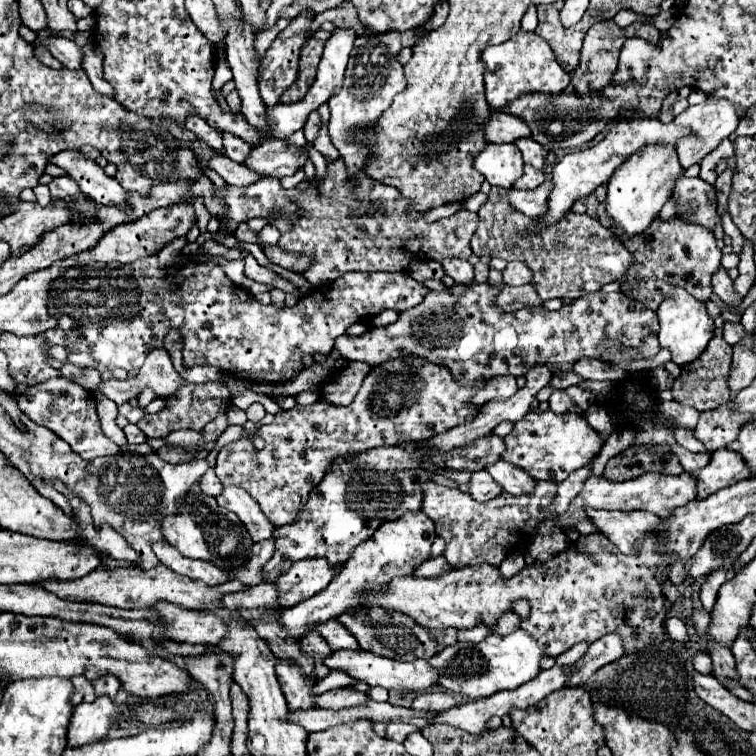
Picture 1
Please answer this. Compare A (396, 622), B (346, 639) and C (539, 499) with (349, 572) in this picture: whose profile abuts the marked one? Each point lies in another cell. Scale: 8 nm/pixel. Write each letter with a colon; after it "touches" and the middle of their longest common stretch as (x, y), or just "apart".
A: touches (340, 614)
B: touches (321, 623)
C: touches (430, 520)

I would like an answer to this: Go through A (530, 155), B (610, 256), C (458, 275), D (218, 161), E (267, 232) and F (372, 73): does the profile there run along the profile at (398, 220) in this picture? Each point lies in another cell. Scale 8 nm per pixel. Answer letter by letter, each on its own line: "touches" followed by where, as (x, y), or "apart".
A: apart
B: touches (474, 233)
C: touches (454, 257)
D: touches (246, 185)
E: touches (278, 230)
F: touches (347, 172)

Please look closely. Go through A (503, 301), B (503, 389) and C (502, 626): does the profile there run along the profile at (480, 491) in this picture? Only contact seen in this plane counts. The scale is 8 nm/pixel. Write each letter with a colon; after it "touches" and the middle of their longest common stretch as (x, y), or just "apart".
A: apart
B: apart
C: apart

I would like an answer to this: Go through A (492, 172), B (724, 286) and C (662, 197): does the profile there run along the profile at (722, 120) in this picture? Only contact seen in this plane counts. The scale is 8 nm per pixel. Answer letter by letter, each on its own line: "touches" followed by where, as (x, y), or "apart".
A: apart
B: apart
C: touches (678, 159)

